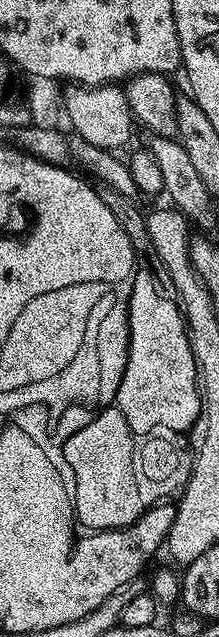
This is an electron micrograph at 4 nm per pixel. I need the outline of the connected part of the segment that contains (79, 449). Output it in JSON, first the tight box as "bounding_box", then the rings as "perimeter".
{"bounding_box":[63,406,139,526],"perimeter":[[[116,406],[104,407],[93,420],[64,439],[63,457],[79,480],[79,512],[91,526],[123,524],[139,512],[139,494],[131,469],[136,463],[135,435]]]}

